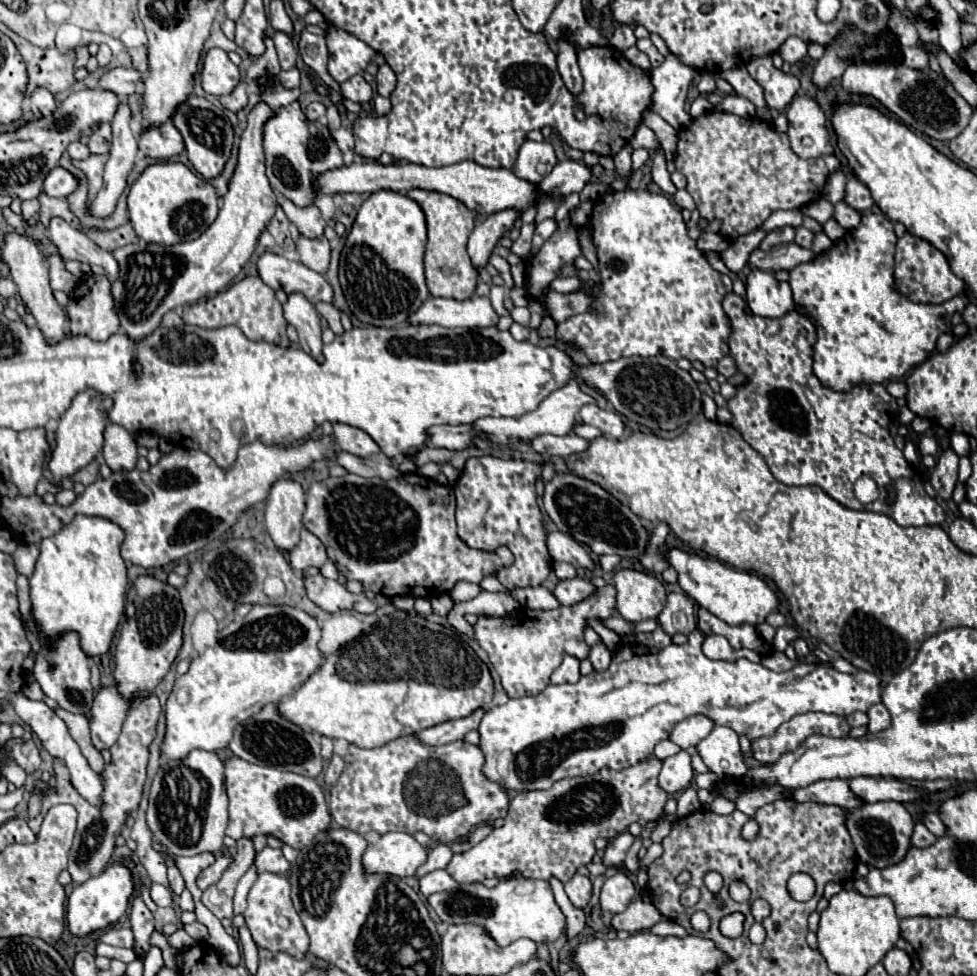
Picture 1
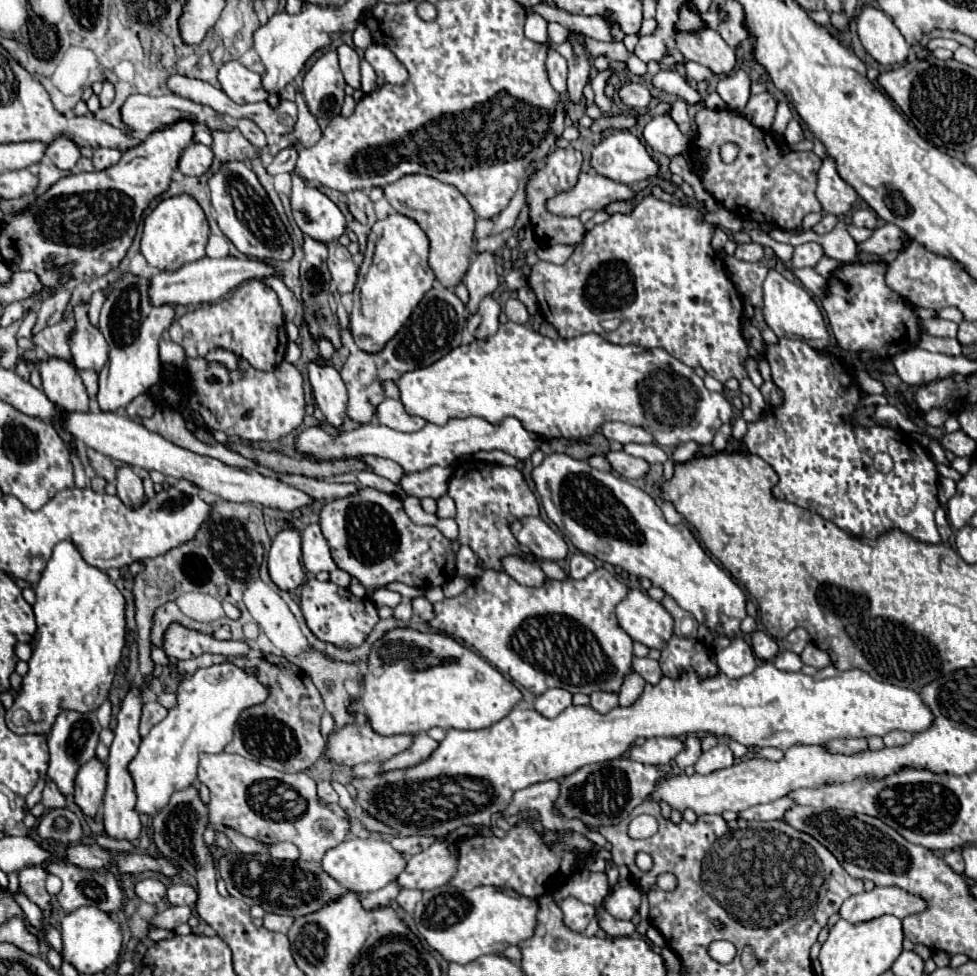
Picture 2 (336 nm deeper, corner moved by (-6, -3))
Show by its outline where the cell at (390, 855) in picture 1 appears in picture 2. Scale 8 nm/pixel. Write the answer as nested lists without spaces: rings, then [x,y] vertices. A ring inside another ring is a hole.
[[[368,837],[368,839],[346,839],[338,847],[326,851],[322,859],[322,869],[334,877],[342,887],[352,889],[352,891],[378,891],[386,887],[390,881],[398,879],[402,873],[402,867],[406,867],[406,857],[396,851],[390,843],[378,837]]]

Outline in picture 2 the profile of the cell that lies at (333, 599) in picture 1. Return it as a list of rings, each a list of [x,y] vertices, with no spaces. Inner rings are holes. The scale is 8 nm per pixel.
[[[308,579],[302,585],[302,601],[300,601],[302,613],[306,617],[308,627],[312,633],[328,643],[334,643],[338,647],[358,647],[364,643],[372,627],[378,623],[378,609],[368,599],[356,599],[348,589],[334,585],[332,581],[318,581]]]

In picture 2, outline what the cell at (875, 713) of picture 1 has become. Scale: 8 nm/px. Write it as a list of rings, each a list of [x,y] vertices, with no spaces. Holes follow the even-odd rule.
[[[890,731],[890,735],[884,737],[884,743],[888,747],[896,747],[896,745],[910,743],[910,739],[912,739],[912,733],[906,733],[906,731]]]

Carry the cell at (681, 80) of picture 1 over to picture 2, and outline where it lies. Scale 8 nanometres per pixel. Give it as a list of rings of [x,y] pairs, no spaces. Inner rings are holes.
[[[656,115],[644,127],[644,141],[658,153],[674,157],[688,151],[690,141],[680,133],[678,125],[668,115]]]

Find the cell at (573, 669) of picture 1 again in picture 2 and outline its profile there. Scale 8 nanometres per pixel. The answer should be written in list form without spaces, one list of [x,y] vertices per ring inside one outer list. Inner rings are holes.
[[[554,687],[554,689],[544,691],[544,693],[536,699],[534,709],[536,709],[538,713],[542,713],[544,717],[550,717],[550,719],[552,719],[552,717],[560,715],[568,705],[572,705],[572,695],[570,695],[570,691],[562,691],[562,689]]]

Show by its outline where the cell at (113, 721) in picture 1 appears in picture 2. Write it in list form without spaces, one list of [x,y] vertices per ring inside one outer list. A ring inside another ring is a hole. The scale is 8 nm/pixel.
[[[90,759],[74,779],[74,801],[90,817],[96,815],[96,809],[106,791],[106,765],[100,759]]]

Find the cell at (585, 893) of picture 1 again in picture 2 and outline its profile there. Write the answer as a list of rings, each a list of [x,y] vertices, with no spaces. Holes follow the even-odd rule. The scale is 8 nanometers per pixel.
[[[574,897],[560,901],[560,909],[564,913],[566,927],[570,927],[572,931],[578,931],[578,933],[584,933],[584,929],[588,927],[588,923],[596,911],[592,905],[586,905]]]

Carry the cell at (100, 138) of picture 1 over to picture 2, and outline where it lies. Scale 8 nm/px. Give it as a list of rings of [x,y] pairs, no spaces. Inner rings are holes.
[[[94,149],[92,163],[96,169],[106,169],[110,165],[116,165],[120,161],[122,153],[118,149]]]

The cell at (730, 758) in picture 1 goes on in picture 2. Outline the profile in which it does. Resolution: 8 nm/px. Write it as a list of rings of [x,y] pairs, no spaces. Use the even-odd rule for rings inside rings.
[[[720,741],[716,747],[712,747],[710,751],[702,753],[702,757],[698,759],[698,763],[694,765],[696,773],[700,775],[708,775],[712,771],[718,771],[718,769],[724,769],[724,767],[730,767],[734,765],[734,755],[732,755],[732,749],[728,747],[728,743]]]

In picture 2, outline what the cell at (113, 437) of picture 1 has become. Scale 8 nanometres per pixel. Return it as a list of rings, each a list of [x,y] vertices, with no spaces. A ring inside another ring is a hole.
[[[124,465],[124,467],[118,469],[116,487],[118,487],[118,497],[120,497],[128,507],[138,507],[138,505],[144,503],[142,479],[134,473],[132,467]]]

